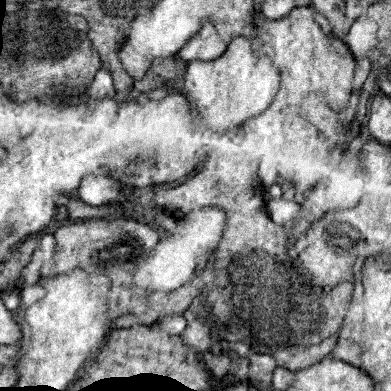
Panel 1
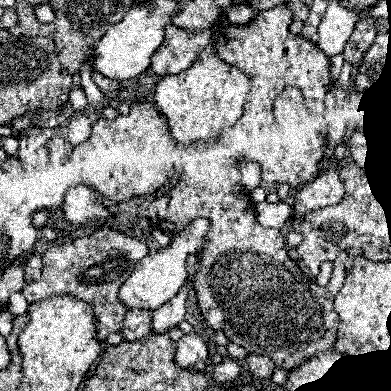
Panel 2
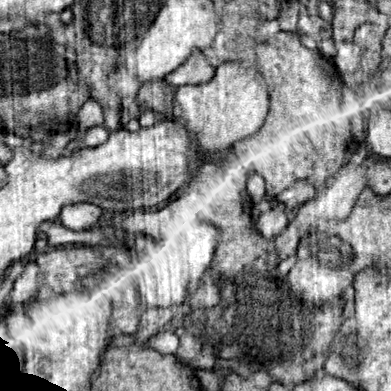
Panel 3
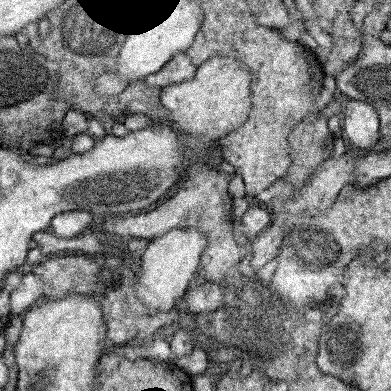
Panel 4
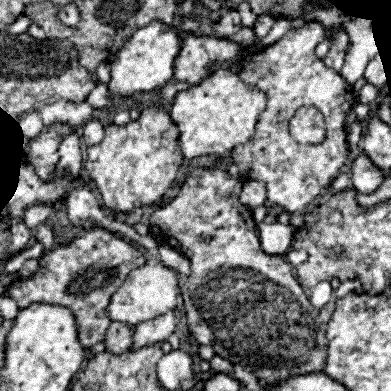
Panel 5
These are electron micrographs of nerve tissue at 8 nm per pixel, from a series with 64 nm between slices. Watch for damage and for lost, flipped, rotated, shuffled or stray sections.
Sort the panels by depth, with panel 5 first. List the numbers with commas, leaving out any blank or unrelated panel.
5, 2, 1, 3, 4

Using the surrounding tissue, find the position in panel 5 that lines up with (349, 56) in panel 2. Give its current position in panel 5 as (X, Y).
(370, 80)

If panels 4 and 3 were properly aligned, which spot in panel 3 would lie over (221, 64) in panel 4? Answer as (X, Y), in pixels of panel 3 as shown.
(241, 67)

